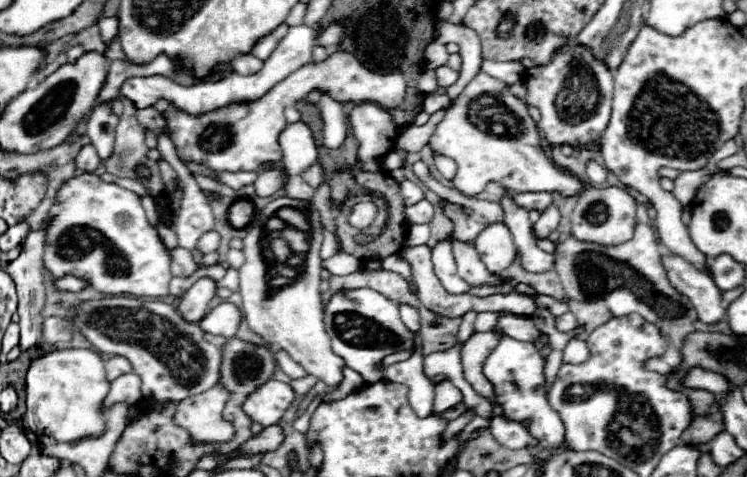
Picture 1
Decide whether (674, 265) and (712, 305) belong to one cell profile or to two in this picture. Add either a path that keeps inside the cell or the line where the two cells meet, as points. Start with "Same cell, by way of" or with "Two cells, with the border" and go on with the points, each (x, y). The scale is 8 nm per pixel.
Same cell, by way of (710, 292)

